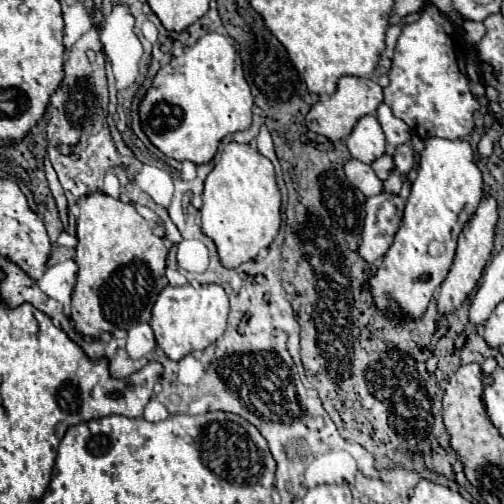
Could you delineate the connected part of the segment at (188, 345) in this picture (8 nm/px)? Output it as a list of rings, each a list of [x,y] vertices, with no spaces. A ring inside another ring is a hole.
[[[205,284],[199,288],[187,286],[165,286],[151,310],[151,328],[155,332],[157,344],[171,360],[181,360],[195,348],[207,348],[223,332],[229,314],[229,300],[219,284]]]

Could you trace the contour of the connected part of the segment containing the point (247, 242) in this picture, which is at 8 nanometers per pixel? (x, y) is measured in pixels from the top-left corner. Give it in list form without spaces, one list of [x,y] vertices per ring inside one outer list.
[[[229,142],[205,180],[201,206],[203,234],[213,238],[225,268],[237,268],[253,260],[261,248],[267,248],[275,240],[281,224],[279,208],[281,192],[275,182],[271,160],[249,144]]]

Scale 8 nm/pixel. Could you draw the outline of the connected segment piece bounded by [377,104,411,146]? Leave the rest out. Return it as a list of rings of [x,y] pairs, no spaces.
[[[381,104],[377,108],[377,120],[379,120],[379,124],[381,124],[381,128],[383,128],[385,136],[387,136],[387,142],[391,146],[399,146],[399,144],[409,142],[411,128],[403,120],[395,118],[393,112],[391,112],[391,108],[387,104]]]

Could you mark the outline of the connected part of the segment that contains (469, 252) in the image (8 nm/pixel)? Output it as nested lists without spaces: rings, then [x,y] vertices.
[[[483,194],[475,214],[465,222],[465,226],[459,234],[459,244],[457,244],[457,254],[455,254],[453,266],[451,266],[447,278],[443,280],[443,284],[437,292],[437,302],[439,302],[441,312],[457,310],[465,302],[469,292],[475,288],[475,284],[481,278],[481,274],[485,270],[485,264],[491,256],[491,250],[493,250],[495,224],[497,224],[497,198],[493,194]]]

